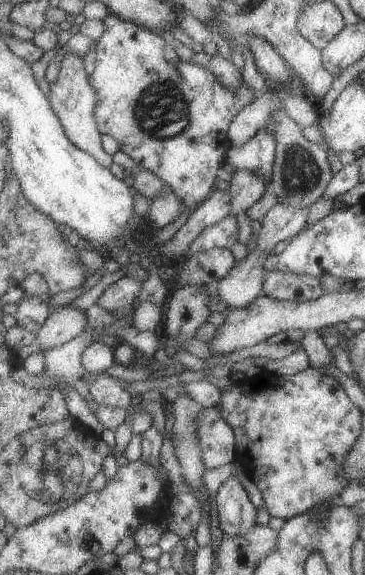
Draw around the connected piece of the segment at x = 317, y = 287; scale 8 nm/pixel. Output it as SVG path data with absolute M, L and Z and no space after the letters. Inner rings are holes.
M271 271L266 276L263 294L282 301L310 301L321 298L325 290L320 277Z

